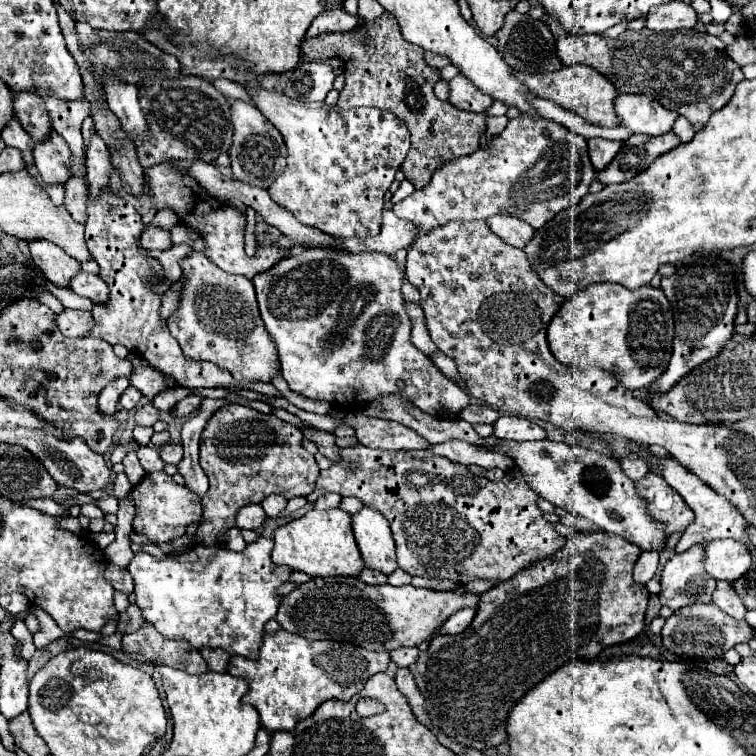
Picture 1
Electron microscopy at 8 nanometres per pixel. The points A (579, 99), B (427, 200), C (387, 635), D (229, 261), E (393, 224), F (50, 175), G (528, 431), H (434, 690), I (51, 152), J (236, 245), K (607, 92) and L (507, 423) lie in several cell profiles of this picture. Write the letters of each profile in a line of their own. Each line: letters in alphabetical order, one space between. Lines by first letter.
A K
B
C
D J
E
F I
G L
H

